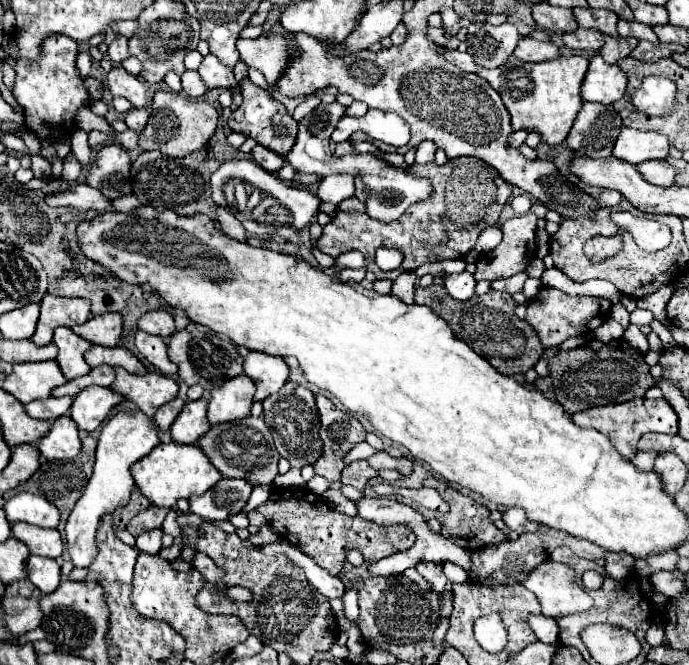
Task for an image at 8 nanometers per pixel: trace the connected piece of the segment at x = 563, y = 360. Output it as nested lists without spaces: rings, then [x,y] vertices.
[[[593,339],[579,349],[561,351],[549,359],[549,373],[535,381],[535,387],[547,399],[559,403],[569,415],[599,405],[625,403],[643,397],[651,385],[655,385],[655,381],[649,375],[649,365],[643,361],[643,355],[633,351],[629,345],[623,347],[623,339],[609,343]]]

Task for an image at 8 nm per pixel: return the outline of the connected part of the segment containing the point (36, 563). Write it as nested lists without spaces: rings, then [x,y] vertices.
[[[31,555],[27,563],[27,575],[35,587],[41,589],[41,593],[51,593],[61,583],[61,569],[55,559]]]

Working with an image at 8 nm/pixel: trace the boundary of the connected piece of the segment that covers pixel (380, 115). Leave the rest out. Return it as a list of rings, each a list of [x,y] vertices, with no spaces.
[[[369,109],[363,117],[345,115],[337,123],[337,127],[335,127],[333,135],[331,135],[331,141],[333,143],[347,141],[355,131],[363,131],[371,139],[383,141],[383,143],[393,145],[393,147],[403,147],[403,145],[409,143],[407,121],[401,119],[395,113],[383,113],[383,111]]]

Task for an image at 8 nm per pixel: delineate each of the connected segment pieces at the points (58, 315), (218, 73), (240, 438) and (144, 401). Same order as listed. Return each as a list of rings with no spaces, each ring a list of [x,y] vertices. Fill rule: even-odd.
[[[45,295],[41,301],[41,317],[37,321],[37,331],[31,337],[31,341],[35,345],[47,345],[53,339],[53,329],[63,325],[63,327],[73,327],[79,323],[85,323],[91,315],[91,303],[87,299],[67,299],[67,297],[53,297],[53,295]]]
[[[205,55],[201,67],[199,67],[199,75],[203,77],[205,85],[209,89],[231,89],[231,91],[239,91],[239,81],[233,77],[233,69],[225,67],[215,55]]]
[[[249,415],[239,421],[211,425],[211,429],[197,441],[197,445],[205,451],[205,455],[221,471],[223,477],[239,477],[257,487],[257,485],[271,485],[279,473],[277,469],[279,453],[273,445],[273,437],[263,417]]]
[[[117,367],[115,375],[117,379],[111,389],[133,401],[147,417],[154,417],[155,411],[167,401],[175,399],[179,391],[175,379],[161,373],[147,373],[143,377],[137,377]]]

